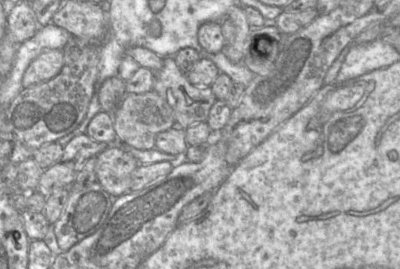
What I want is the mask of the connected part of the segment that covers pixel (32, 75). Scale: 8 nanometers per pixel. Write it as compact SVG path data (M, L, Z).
M51 49L41 53L27 67L22 78L22 87L46 82L57 76L64 65L62 50Z

